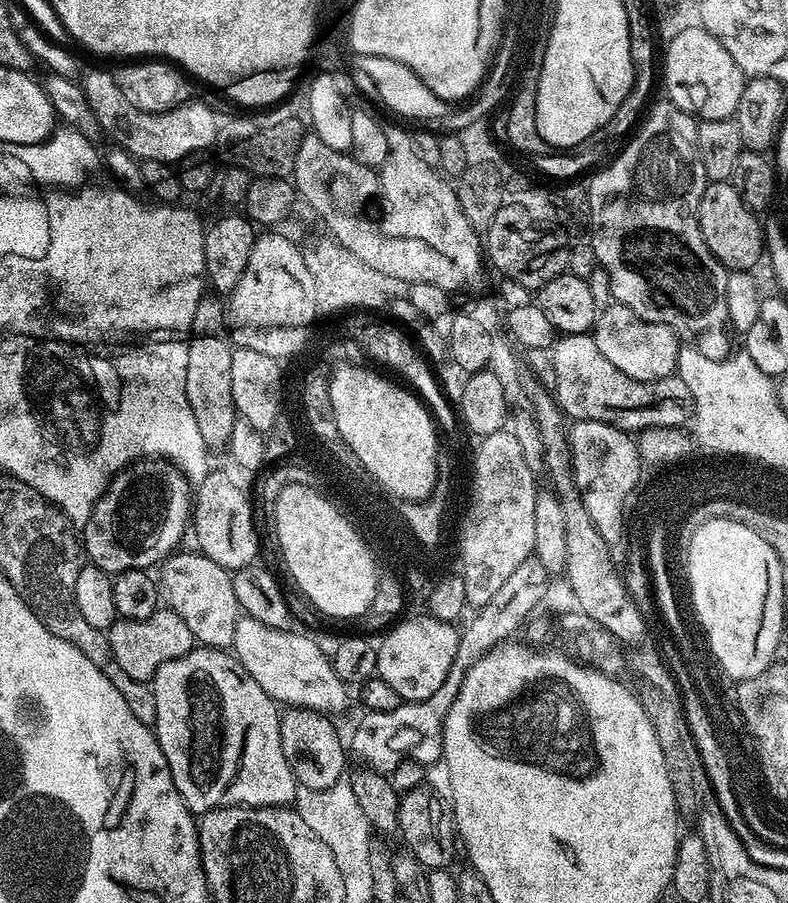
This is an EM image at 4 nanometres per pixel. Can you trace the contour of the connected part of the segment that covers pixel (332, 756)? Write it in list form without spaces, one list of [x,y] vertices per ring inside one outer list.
[[[285,707],[280,714],[280,733],[282,734],[282,754],[286,754],[286,762],[290,762],[290,770],[294,774],[296,783],[302,787],[308,787],[312,791],[325,791],[334,787],[340,776],[345,775],[344,752],[346,756],[346,744],[340,741],[336,728],[331,724],[329,717],[323,712],[315,712],[309,708]]]

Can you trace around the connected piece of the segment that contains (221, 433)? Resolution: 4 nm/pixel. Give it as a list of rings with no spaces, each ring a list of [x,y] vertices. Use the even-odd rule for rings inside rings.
[[[205,298],[200,301],[198,310],[194,312],[191,331],[200,332],[193,340],[187,341],[188,365],[186,366],[186,398],[190,402],[190,410],[194,410],[194,418],[198,421],[198,431],[202,434],[202,442],[210,446],[227,445],[230,430],[234,430],[234,422],[238,413],[234,406],[234,390],[230,390],[230,358],[233,345],[227,335],[219,336],[226,328],[226,308],[216,300]]]

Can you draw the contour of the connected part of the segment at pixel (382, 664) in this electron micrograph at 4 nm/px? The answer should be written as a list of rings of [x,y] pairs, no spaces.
[[[423,614],[401,619],[383,633],[376,650],[376,676],[390,682],[398,690],[401,701],[428,700],[434,690],[446,682],[454,654],[458,654],[460,632],[455,623],[439,620],[437,616]]]

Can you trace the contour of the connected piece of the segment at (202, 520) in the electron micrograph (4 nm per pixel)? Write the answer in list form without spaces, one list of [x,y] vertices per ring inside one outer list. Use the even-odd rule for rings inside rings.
[[[231,462],[225,463],[225,468],[213,467],[206,474],[206,478],[198,481],[194,488],[194,503],[190,508],[190,528],[196,531],[195,547],[204,553],[206,558],[218,562],[218,566],[235,570],[247,568],[259,550],[260,544],[256,541],[256,516],[252,513],[252,480],[254,473],[242,466]]]

